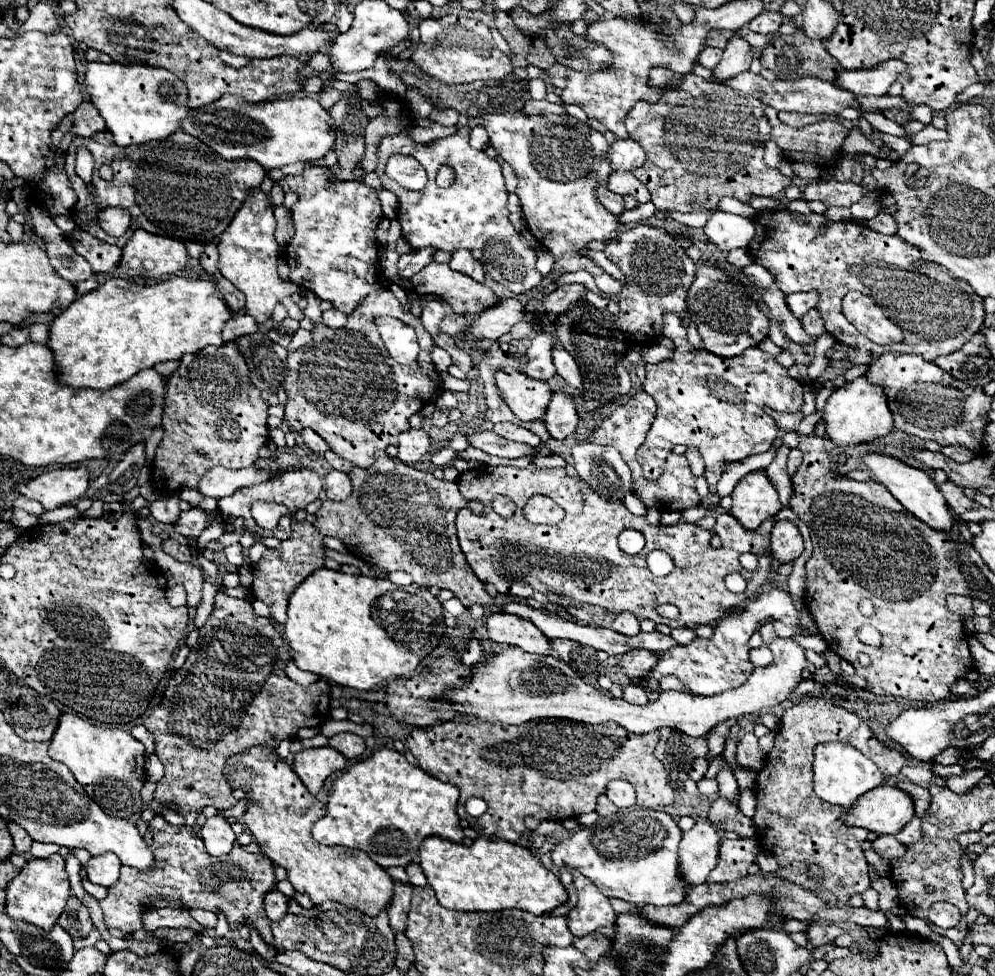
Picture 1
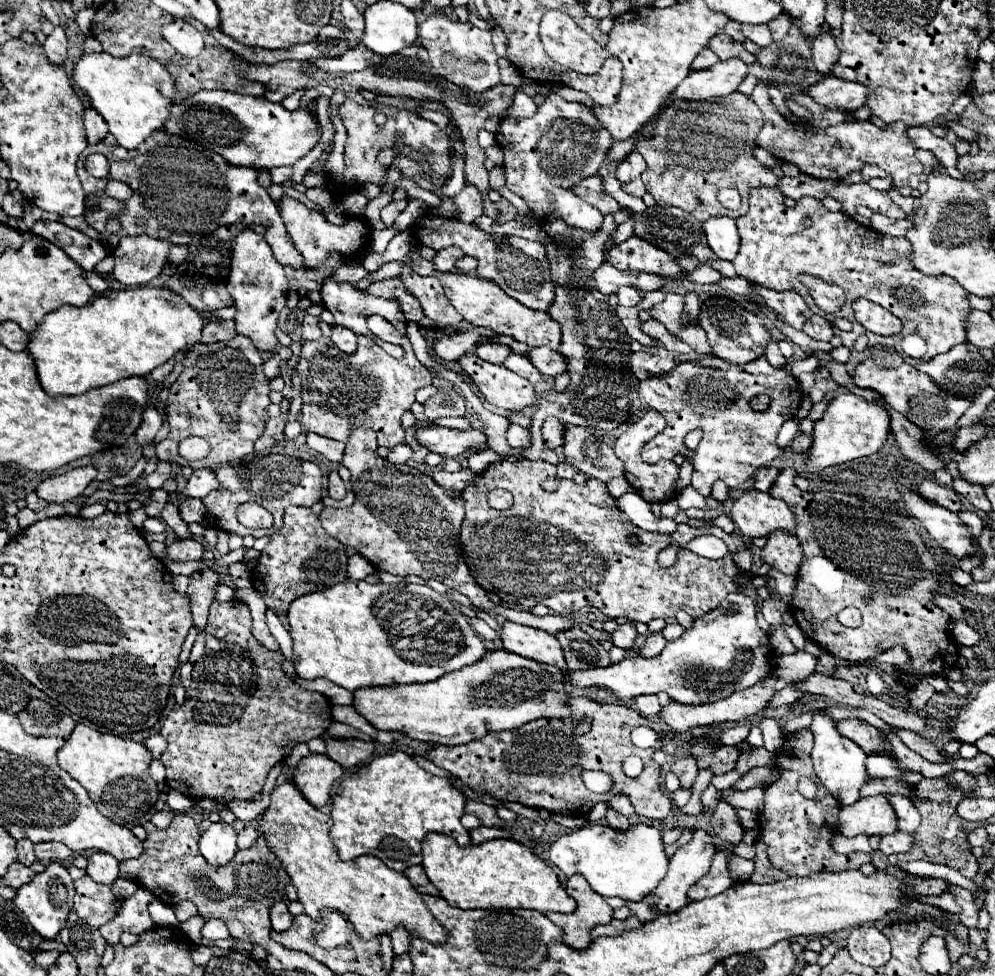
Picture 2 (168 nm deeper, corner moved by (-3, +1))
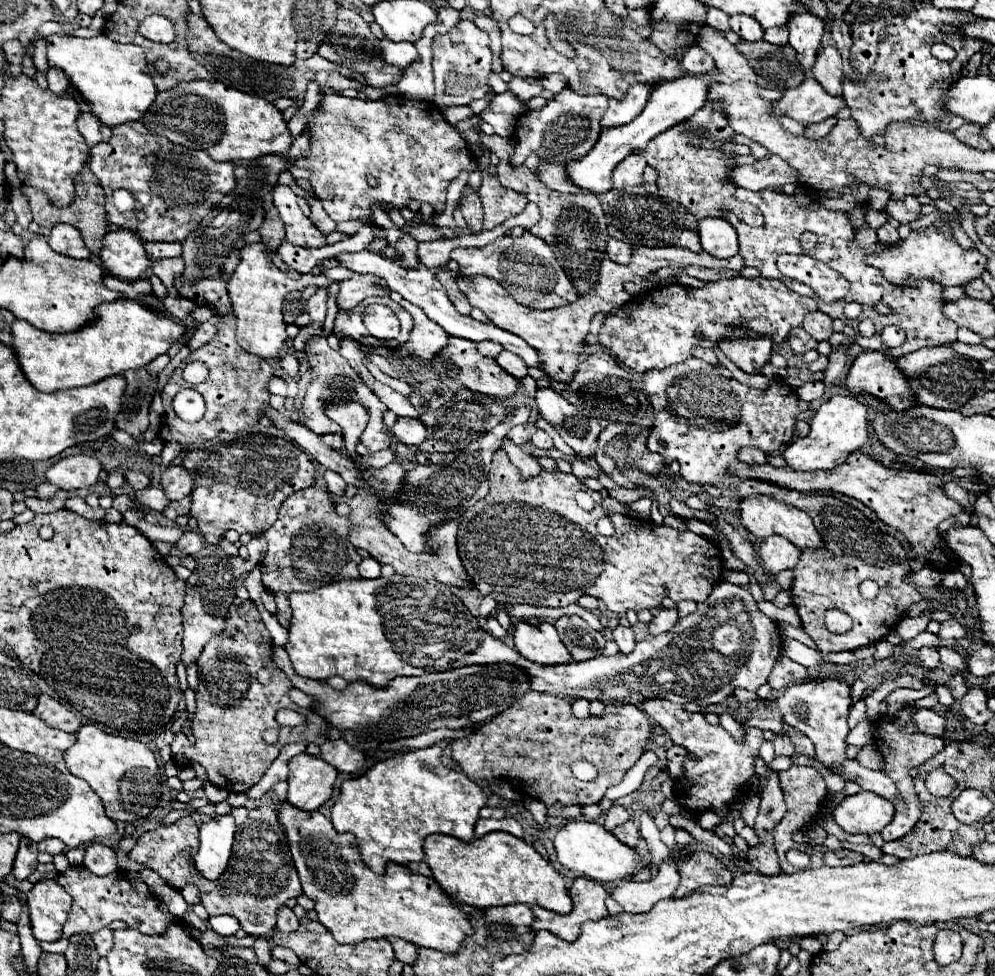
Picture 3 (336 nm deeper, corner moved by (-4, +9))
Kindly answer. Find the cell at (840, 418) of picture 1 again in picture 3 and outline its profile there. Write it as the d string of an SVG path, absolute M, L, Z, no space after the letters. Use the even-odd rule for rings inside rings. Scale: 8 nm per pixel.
M833 396L819 406L811 420L811 430L805 438L793 440L783 458L789 468L799 472L817 472L817 470L833 470L847 460L853 450L859 450L869 438L869 420L867 408L857 402L853 396Z

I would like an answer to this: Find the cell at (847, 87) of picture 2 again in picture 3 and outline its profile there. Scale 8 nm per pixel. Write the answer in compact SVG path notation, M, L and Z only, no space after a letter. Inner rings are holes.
M805 78L801 86L785 90L783 98L771 104L771 114L777 118L789 116L807 126L831 118L841 108L845 108L843 98L829 96L819 82L815 82L813 78Z

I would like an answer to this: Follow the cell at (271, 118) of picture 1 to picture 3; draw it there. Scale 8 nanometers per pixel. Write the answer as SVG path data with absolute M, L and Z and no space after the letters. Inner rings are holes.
M217 80L181 82L167 92L157 92L153 106L141 118L141 124L155 136L165 136L169 142L207 150L215 162L251 160L265 154L287 154L291 148L289 130L281 112L261 96L245 94Z

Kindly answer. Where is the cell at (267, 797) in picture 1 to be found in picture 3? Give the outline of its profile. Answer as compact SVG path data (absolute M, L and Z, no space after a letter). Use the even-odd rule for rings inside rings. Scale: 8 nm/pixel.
M283 802L279 818L289 838L303 894L315 902L319 922L339 944L359 944L369 938L395 936L415 946L457 954L461 942L475 932L469 914L461 912L457 900L433 878L413 874L407 866L397 864L389 864L385 874L373 874L359 854L357 838L349 832L339 834L333 830L331 820L319 810L303 812Z

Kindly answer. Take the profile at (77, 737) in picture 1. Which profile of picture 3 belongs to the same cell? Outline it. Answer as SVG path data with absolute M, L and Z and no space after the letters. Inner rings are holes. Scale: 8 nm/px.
M93 724L81 726L77 732L77 742L65 752L65 762L69 772L85 780L91 790L103 800L105 814L115 822L145 818L159 806L163 786L159 782L159 764L155 754L143 742L105 734Z

